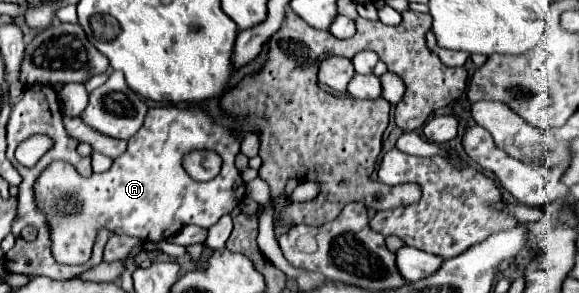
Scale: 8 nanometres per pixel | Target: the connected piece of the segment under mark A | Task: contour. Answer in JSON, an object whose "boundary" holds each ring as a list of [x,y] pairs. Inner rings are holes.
{"boundary":[[[195,104],[188,108],[164,105],[148,110],[144,126],[128,140],[126,152],[114,160],[108,172],[92,174],[90,178],[84,178],[70,164],[52,162],[36,182],[36,202],[38,202],[38,208],[48,216],[52,224],[54,258],[62,264],[86,264],[88,256],[92,254],[96,232],[100,228],[108,228],[112,234],[126,234],[126,236],[136,236],[142,240],[160,242],[160,240],[168,240],[182,226],[188,226],[188,224],[194,224],[200,228],[214,226],[224,214],[230,214],[246,196],[246,184],[238,168],[234,166],[234,158],[238,152],[240,152],[240,138],[228,128],[216,126],[208,110],[202,105]],[[198,148],[210,148],[222,156],[220,174],[208,182],[194,182],[180,164],[186,152],[198,150]],[[66,196],[70,196],[72,200],[76,198],[82,210],[78,214],[70,214],[62,218],[60,200],[64,200]]]}

